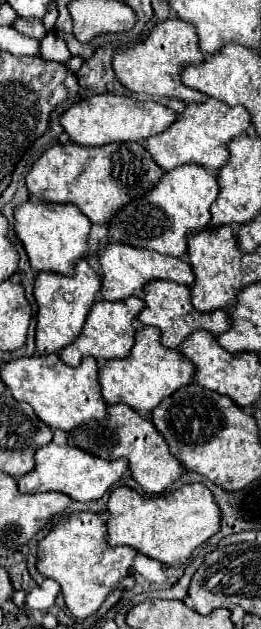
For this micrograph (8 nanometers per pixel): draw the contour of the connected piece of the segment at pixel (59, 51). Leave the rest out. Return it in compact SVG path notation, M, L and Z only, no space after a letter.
M50 32L42 38L42 54L40 54L42 60L50 60L50 62L68 62L72 56L66 48L66 42L60 42L60 38Z

